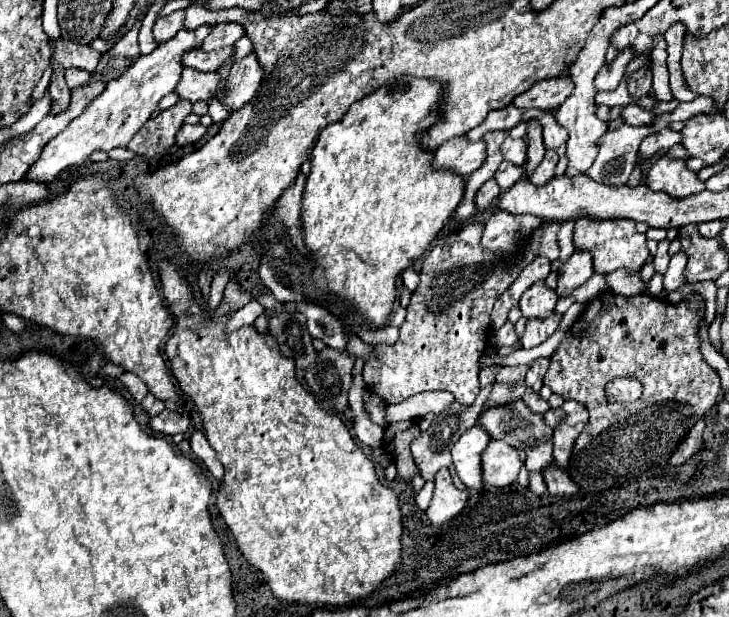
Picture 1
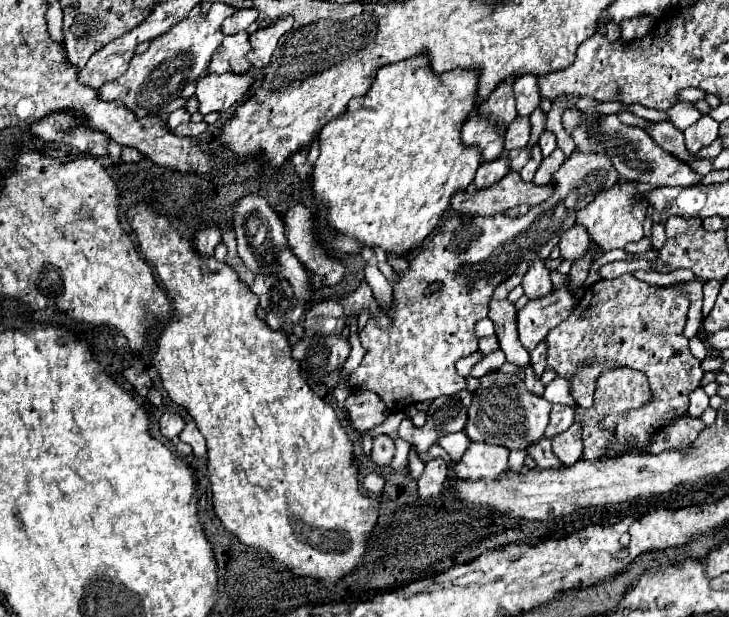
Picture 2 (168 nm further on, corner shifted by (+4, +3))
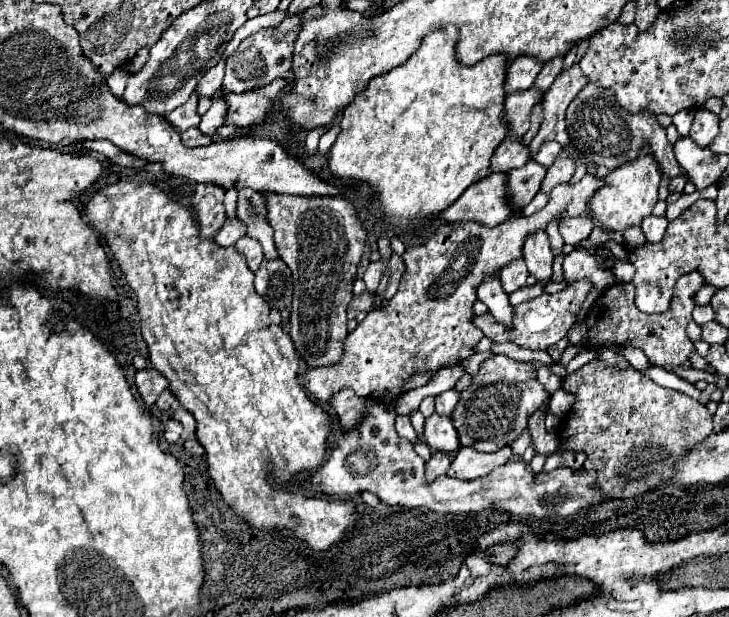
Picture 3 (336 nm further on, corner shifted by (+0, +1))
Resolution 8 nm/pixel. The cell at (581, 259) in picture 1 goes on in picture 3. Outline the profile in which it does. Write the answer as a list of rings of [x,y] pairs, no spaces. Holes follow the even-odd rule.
[[[588,214],[560,222],[560,234],[562,234],[564,242],[574,248],[578,248],[580,242],[590,236],[592,228],[594,228],[594,222],[592,222],[592,216],[588,216]]]

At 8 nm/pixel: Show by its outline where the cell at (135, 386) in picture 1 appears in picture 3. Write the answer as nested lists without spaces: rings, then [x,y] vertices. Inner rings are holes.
[[[148,368],[148,370],[136,372],[136,386],[138,386],[142,400],[146,404],[154,404],[158,396],[162,394],[162,390],[168,388],[168,380],[158,370]]]

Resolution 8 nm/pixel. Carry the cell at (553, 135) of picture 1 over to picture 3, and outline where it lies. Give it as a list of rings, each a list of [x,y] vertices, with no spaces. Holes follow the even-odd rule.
[[[544,142],[542,148],[540,148],[540,152],[534,156],[534,160],[548,168],[548,166],[554,164],[554,160],[556,160],[556,156],[558,156],[560,150],[562,150],[562,146],[558,142]]]

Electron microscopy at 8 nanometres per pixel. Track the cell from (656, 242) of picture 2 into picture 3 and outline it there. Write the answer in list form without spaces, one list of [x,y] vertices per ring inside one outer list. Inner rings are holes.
[[[650,215],[642,221],[641,229],[648,242],[660,242],[668,226],[668,219],[665,216]]]

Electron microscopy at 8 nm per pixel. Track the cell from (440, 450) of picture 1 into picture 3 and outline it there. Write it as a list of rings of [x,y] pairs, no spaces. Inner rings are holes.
[[[446,390],[446,392],[438,394],[436,396],[436,412],[452,418],[452,412],[454,412],[454,406],[458,404],[458,398],[460,398],[460,392],[456,392],[456,390]]]

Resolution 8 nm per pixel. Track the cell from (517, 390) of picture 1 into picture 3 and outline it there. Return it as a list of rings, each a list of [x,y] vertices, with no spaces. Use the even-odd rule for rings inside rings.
[[[498,276],[486,278],[486,282],[482,282],[482,284],[478,286],[478,298],[488,306],[490,314],[492,314],[502,326],[506,326],[506,330],[512,330],[514,308],[512,308],[510,300],[508,300],[508,294],[502,290]]]

